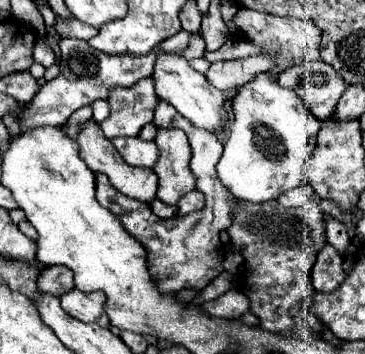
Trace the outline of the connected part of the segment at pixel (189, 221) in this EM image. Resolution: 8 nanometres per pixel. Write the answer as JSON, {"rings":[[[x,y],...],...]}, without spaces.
{"rings":[[[161,100],[155,108],[155,120],[153,124],[157,128],[179,128],[187,134],[193,158],[191,158],[191,170],[197,178],[197,190],[205,194],[205,208],[187,216],[173,216],[169,220],[163,220],[153,214],[151,206],[147,202],[139,202],[131,196],[123,196],[119,190],[115,190],[107,176],[97,174],[97,200],[101,206],[111,210],[123,224],[123,228],[137,238],[143,248],[149,254],[149,272],[153,280],[157,282],[157,288],[161,294],[175,294],[179,290],[191,288],[191,290],[203,290],[213,278],[217,278],[223,272],[223,244],[219,240],[219,232],[227,230],[231,226],[231,216],[237,208],[235,196],[223,188],[223,182],[219,180],[215,166],[219,162],[219,156],[223,152],[223,144],[215,134],[203,132],[201,128],[195,128],[189,124],[189,120],[183,120],[171,104]]]}

